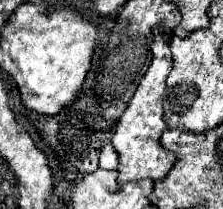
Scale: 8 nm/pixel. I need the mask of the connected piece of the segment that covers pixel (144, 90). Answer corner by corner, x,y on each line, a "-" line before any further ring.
156,31
158,39
154,39
152,43
152,65
146,71
146,75
142,77
142,81
138,83
138,89
132,97
132,101
128,103
124,115
120,117
120,121
116,123
116,131
112,137
112,145
120,155
120,177
118,181
142,181
142,179
152,179
158,181
162,179
170,169
172,163
176,163
176,155
172,155
172,151
164,151
164,147
160,147
160,137
166,131
164,127
164,91
166,91
166,77
172,71
172,55
170,55
170,41
162,31

